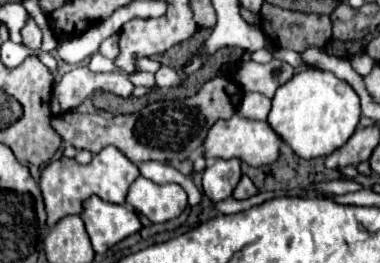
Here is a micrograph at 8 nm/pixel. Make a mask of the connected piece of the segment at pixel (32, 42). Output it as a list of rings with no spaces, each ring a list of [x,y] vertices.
[[[28,16],[28,22],[24,24],[24,28],[22,28],[22,44],[26,46],[26,48],[32,48],[32,50],[38,50],[40,48],[40,44],[42,44],[42,34],[38,32],[38,24],[34,22],[34,18],[32,16]]]

